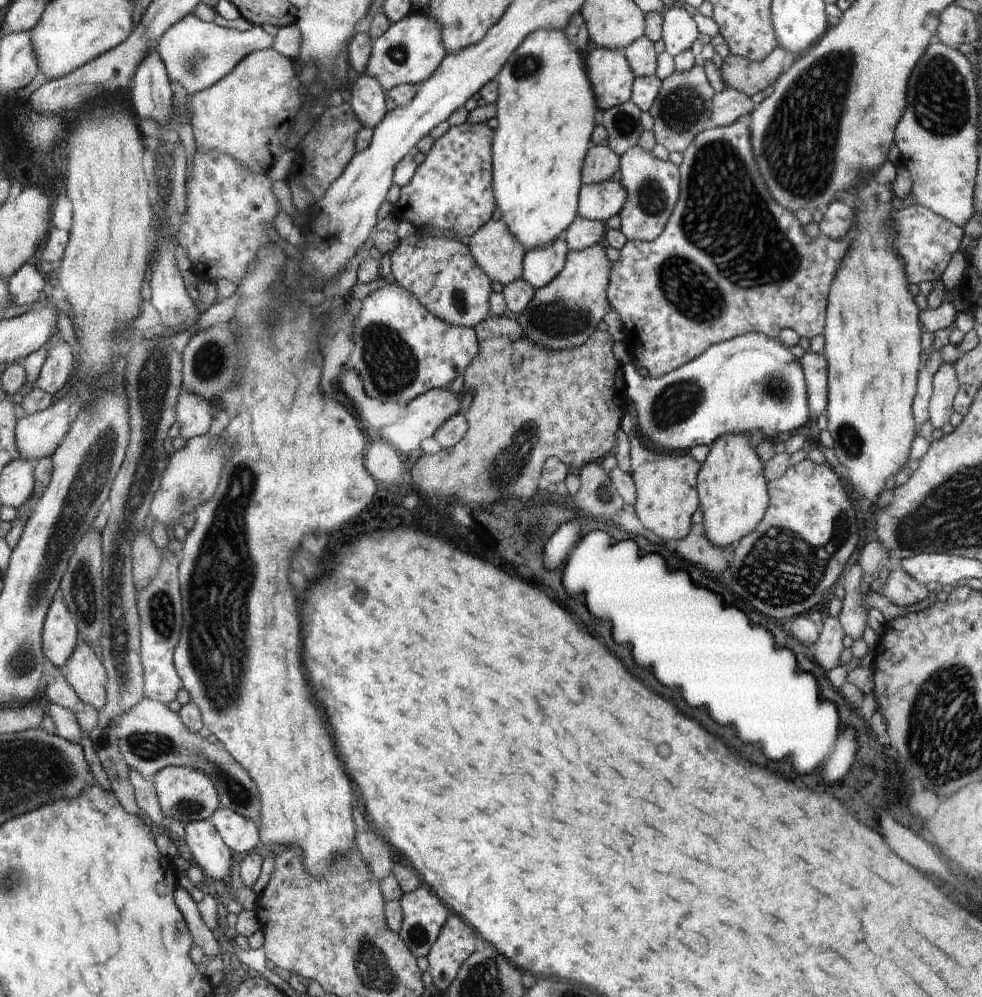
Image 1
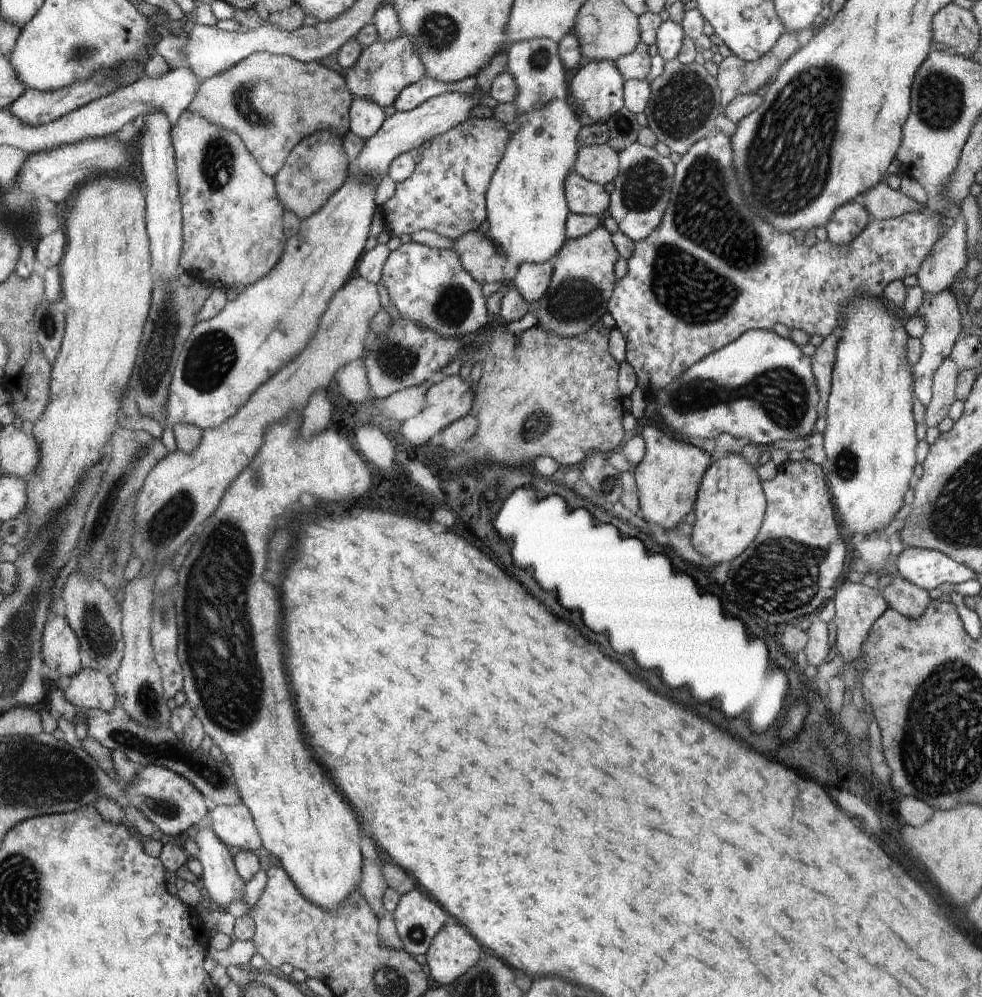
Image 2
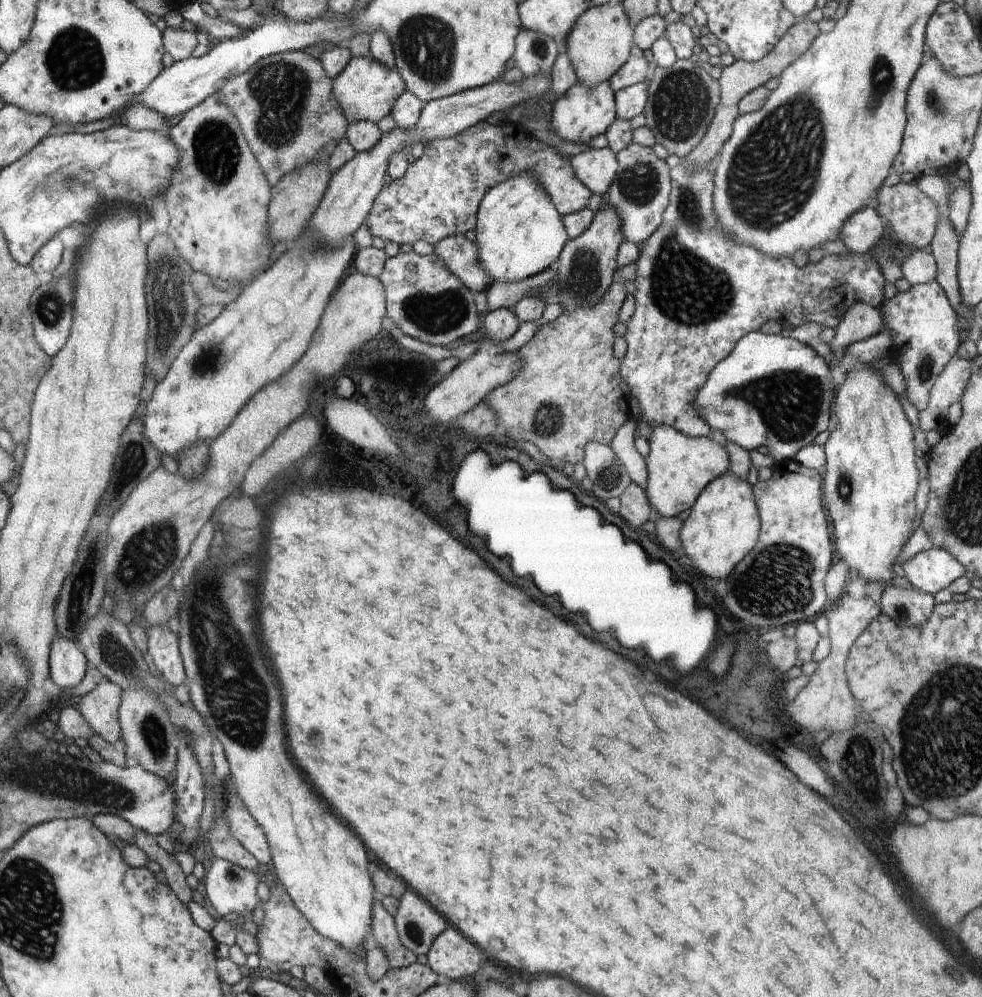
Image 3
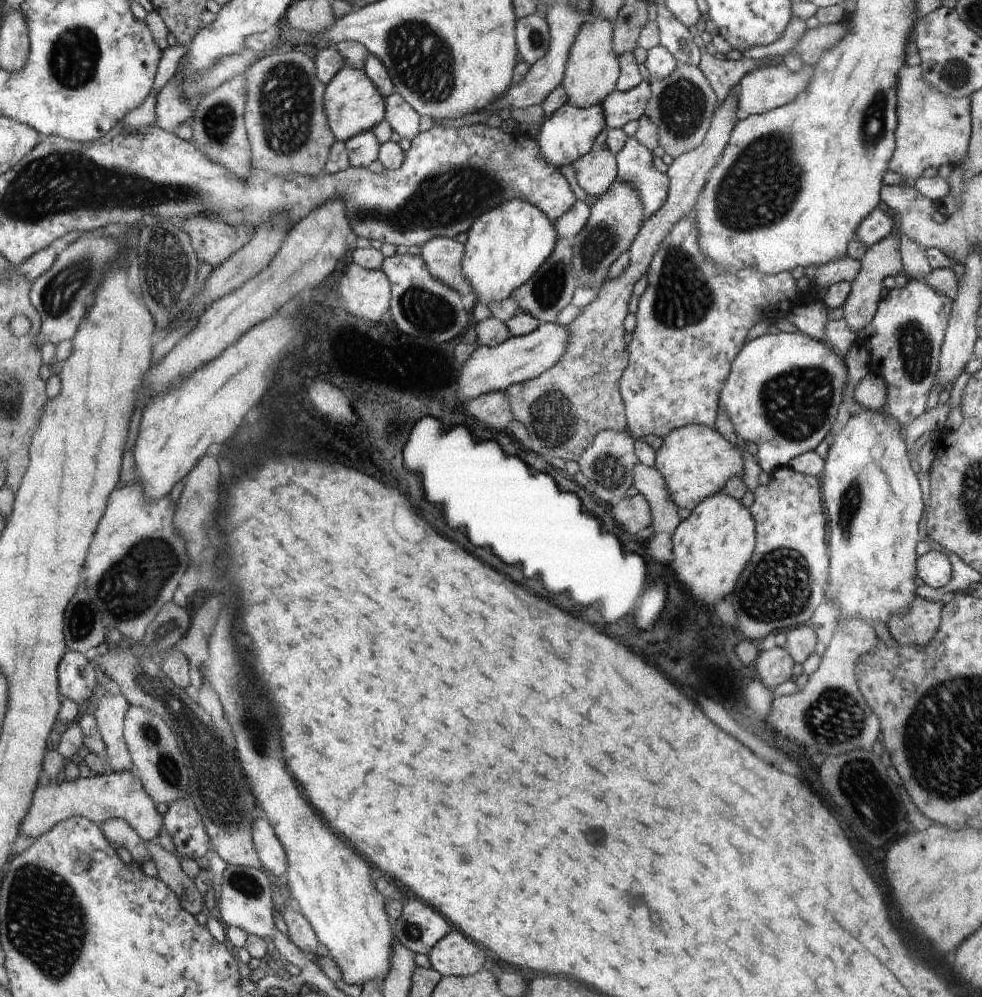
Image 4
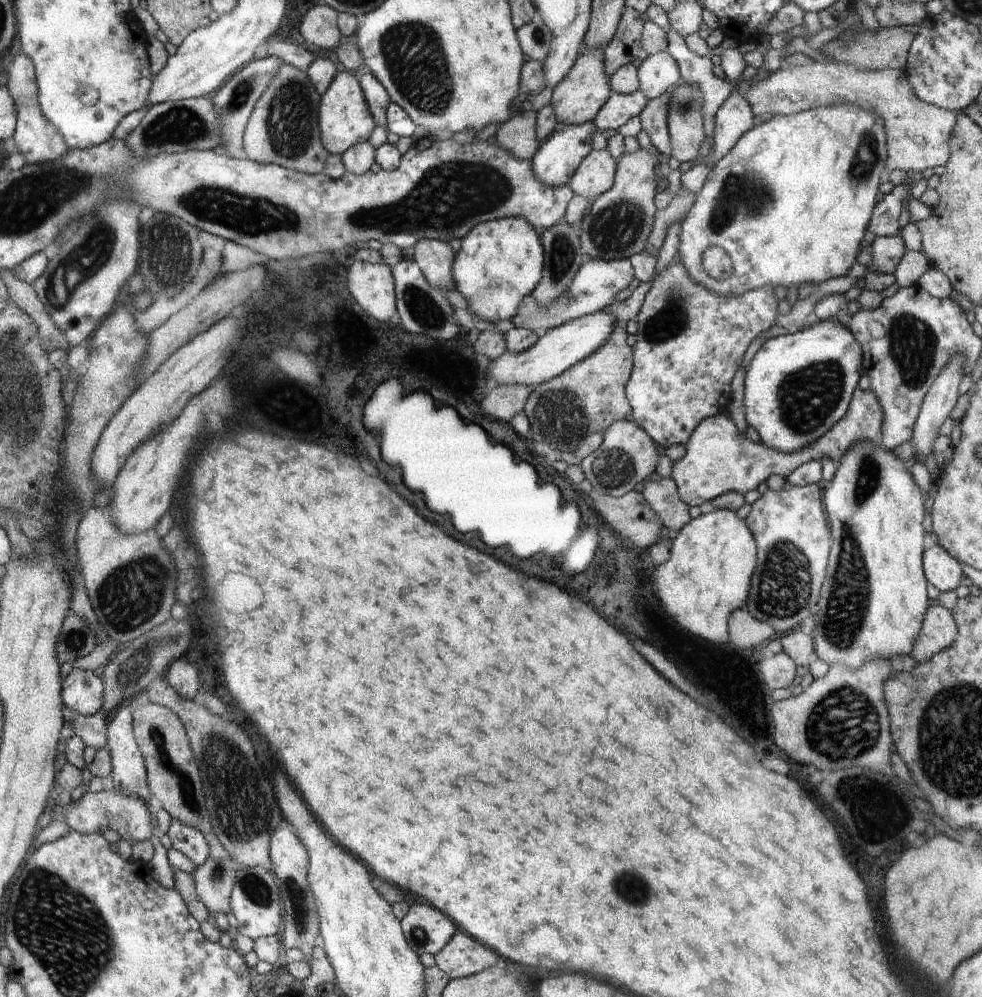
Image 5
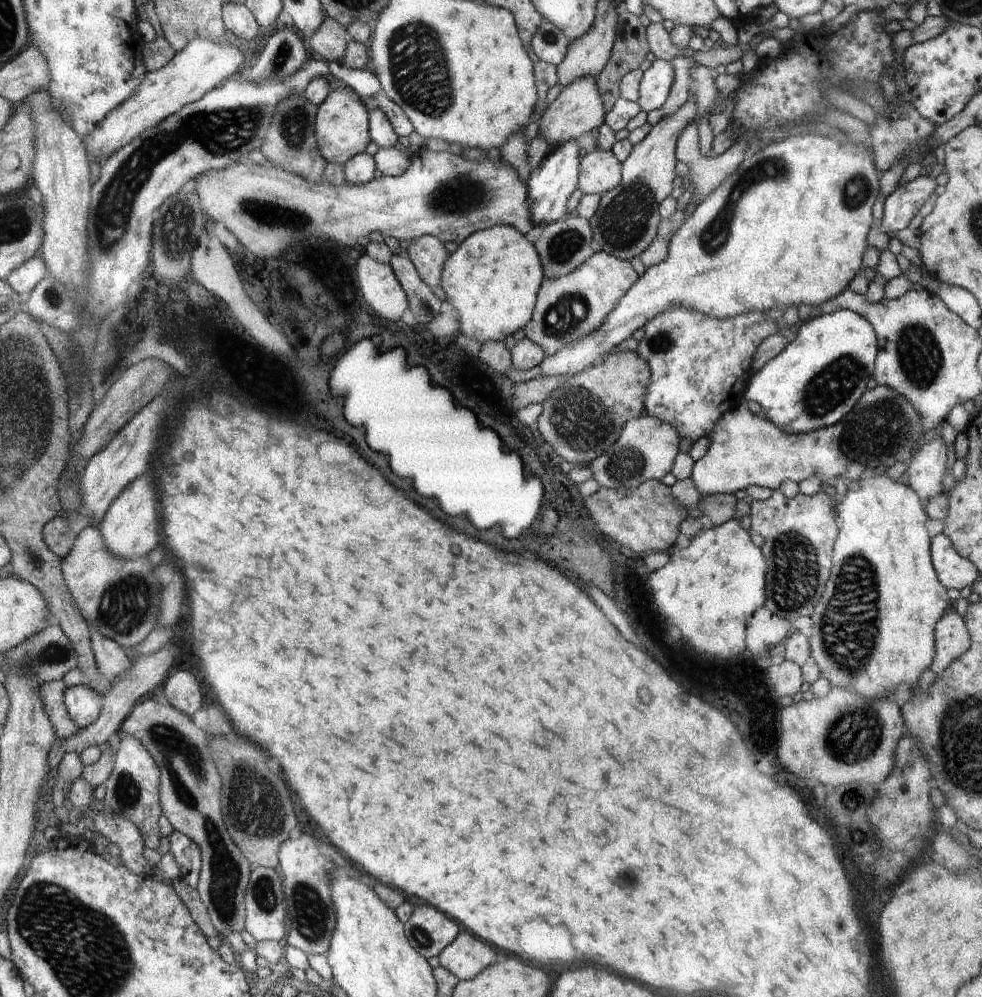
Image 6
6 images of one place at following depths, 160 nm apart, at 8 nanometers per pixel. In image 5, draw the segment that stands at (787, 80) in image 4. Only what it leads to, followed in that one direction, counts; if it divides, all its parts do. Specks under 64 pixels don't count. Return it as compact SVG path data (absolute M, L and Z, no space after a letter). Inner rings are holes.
M814 61L810 66L784 68L772 74L746 92L745 99L753 110L753 116L760 118L763 114L790 116L802 111L834 105L858 105L866 112L874 113L883 120L887 140L887 159L885 168L888 171L903 170L905 174L922 172L926 168L944 166L949 159L949 138L957 121L958 112L947 111L937 106L926 104L912 91L906 75L901 69L861 70L854 65L839 63L819 63Z

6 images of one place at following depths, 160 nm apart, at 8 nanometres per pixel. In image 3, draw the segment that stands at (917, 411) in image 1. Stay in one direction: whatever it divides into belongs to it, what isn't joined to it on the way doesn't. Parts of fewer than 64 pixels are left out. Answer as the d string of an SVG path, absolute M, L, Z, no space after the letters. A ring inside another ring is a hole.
M936 281L912 286L908 292L899 293L892 299L884 300L880 307L880 314L884 314L882 330L890 330L892 332L892 340L900 347L898 348L899 356L896 362L898 362L898 366L902 370L902 376L904 376L904 384L906 384L905 398L919 412L923 412L928 407L930 392L934 382L936 382L936 378L940 376L944 366L957 354L961 344L960 332L962 332L962 328L958 326L958 316L952 310L944 290Z

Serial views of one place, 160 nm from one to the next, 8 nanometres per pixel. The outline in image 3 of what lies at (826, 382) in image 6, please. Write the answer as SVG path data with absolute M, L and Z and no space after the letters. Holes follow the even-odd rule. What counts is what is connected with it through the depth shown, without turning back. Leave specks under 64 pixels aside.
M753 331L744 334L732 352L712 368L706 384L698 390L698 396L694 396L694 406L712 432L718 431L744 450L764 446L775 463L785 462L793 460L798 450L813 444L816 437L828 429L836 392L831 374L827 361L812 347L782 335Z

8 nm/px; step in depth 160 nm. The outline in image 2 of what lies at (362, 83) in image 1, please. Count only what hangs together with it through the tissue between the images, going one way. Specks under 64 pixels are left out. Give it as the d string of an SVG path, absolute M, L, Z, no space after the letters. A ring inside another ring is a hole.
M353 98L349 108L349 130L362 140L374 136L386 120L383 108L369 99Z

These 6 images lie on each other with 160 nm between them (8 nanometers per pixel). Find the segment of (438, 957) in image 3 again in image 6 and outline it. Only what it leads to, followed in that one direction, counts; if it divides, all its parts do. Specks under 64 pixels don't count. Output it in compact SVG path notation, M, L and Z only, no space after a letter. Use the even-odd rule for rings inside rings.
M464 930L438 957L439 964L455 974L460 981L478 976L479 972L494 964L497 958L492 946Z

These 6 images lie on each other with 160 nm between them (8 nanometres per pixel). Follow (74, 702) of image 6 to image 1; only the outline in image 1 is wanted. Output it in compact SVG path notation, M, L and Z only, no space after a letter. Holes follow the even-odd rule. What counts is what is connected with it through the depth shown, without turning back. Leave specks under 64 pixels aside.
M59 595L47 610L42 642L47 663L60 670L66 666L76 645L80 642L76 621Z

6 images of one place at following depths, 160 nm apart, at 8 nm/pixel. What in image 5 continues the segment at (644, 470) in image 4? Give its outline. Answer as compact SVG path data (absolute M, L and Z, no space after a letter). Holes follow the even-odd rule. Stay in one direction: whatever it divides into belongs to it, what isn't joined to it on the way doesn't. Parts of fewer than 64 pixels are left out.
M648 477L642 483L643 495L663 522L663 526L680 530L693 520L688 513L690 506L682 500L677 484L672 478L653 480L652 477Z

